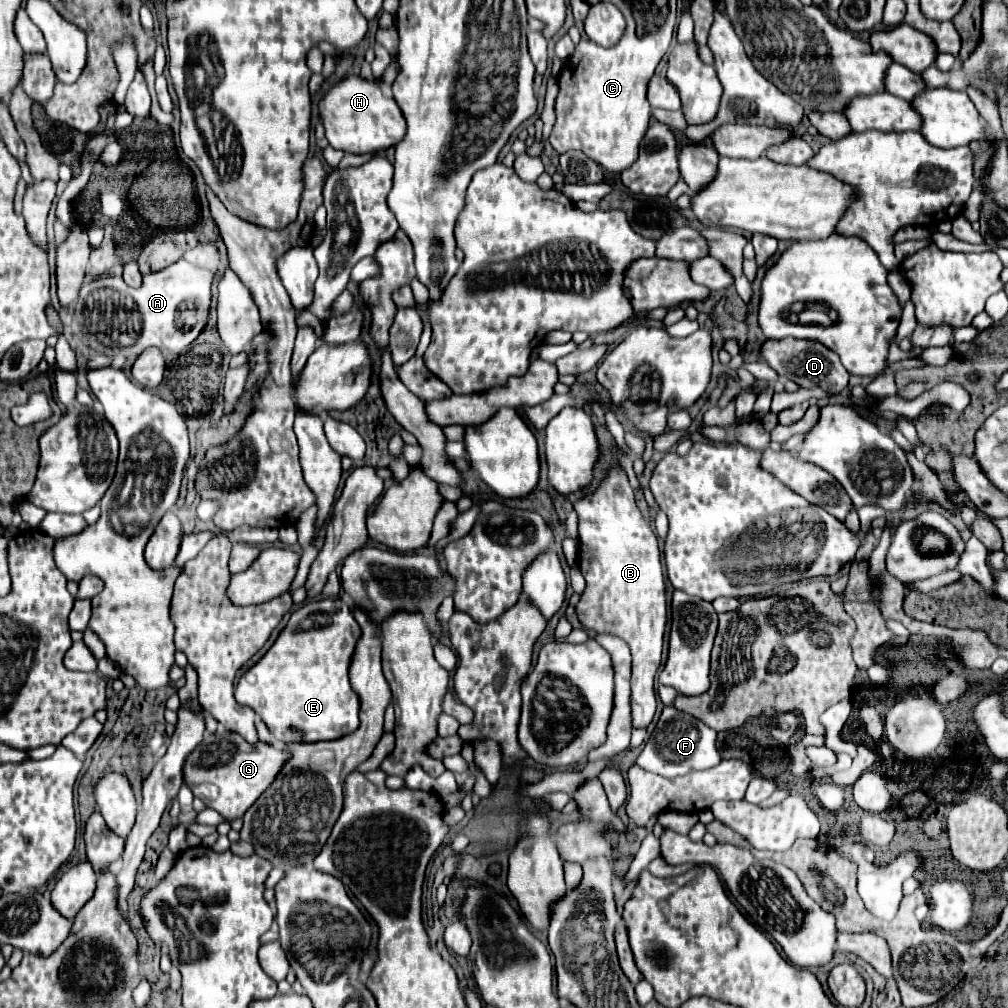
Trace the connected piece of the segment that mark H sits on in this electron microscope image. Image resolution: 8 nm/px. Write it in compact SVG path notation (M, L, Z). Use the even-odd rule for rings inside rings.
M356 75L340 81L322 97L320 115L324 119L326 139L330 145L346 153L378 153L398 145L406 137L406 121L396 101L386 97L380 85Z

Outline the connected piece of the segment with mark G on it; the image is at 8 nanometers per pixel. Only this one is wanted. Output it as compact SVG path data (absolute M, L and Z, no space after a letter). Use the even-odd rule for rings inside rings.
M232 731L206 733L202 745L186 759L184 783L190 785L192 793L200 797L206 807L216 809L226 819L242 817L250 805L270 787L280 769L290 761L290 751L286 745L278 747L274 743L248 743L244 737Z

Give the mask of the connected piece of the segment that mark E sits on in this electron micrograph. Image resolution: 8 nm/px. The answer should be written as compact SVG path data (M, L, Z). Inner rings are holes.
M340 597L304 603L268 653L240 677L236 701L254 709L274 737L286 743L326 741L354 731L360 699L350 687L348 667L360 635L360 625Z

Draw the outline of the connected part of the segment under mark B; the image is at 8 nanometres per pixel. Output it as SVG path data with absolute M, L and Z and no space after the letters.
M612 467L606 471L600 487L574 503L578 513L578 531L580 531L580 571L588 583L584 595L576 605L580 623L594 633L610 633L624 639L632 651L632 725L648 727L656 713L656 693L654 677L662 659L664 629L668 621L666 605L666 583L660 561L660 545L652 527L642 517L634 501L634 491L628 483L628 475L622 467Z

